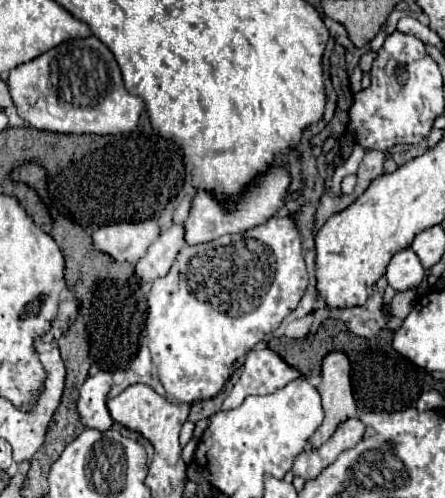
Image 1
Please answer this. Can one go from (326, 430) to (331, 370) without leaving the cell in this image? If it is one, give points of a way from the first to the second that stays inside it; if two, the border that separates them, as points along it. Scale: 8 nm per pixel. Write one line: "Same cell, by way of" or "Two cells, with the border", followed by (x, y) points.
Same cell, by way of (335, 407)

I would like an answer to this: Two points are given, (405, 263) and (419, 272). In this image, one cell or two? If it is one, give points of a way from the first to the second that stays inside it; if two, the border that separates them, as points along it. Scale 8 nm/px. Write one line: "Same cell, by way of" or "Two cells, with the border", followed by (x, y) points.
Same cell, by way of (411, 266)

